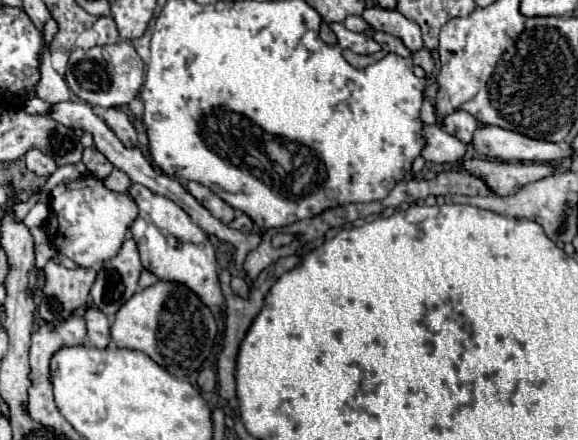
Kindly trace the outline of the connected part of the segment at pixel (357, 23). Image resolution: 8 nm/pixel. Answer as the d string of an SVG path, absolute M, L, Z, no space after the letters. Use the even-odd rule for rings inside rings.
M349 16L343 22L347 29L354 32L364 32L368 28L368 23L361 16Z

